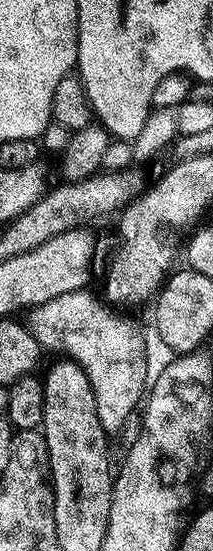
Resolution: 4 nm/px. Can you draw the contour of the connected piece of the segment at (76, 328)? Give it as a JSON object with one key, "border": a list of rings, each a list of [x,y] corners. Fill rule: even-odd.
{"border":[[[87,289],[58,295],[49,302],[31,309],[35,315],[33,336],[44,350],[56,349],[59,355],[66,355],[83,369],[93,387],[97,403],[97,419],[108,434],[115,432],[131,417],[131,408],[138,406],[145,397],[148,384],[145,367],[145,343],[140,326],[135,326],[127,317],[118,313],[106,300],[97,298]],[[51,313],[51,325],[43,325],[43,317]]]}

